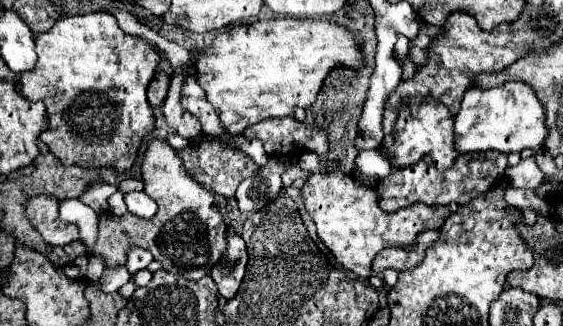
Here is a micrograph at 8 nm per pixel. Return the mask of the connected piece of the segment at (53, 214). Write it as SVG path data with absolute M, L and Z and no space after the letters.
M37 195L27 203L27 217L49 245L69 245L83 241L79 227L59 219L59 199L53 195Z

